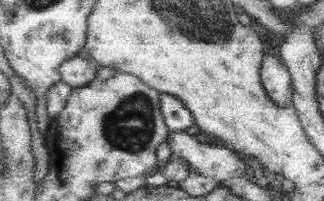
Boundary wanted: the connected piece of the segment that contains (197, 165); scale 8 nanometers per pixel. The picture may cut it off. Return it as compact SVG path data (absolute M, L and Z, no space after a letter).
M170 131L167 139L175 156L189 162L193 171L215 179L219 184L228 179L248 177L255 180L253 171L227 146L201 143L194 135L184 131Z

